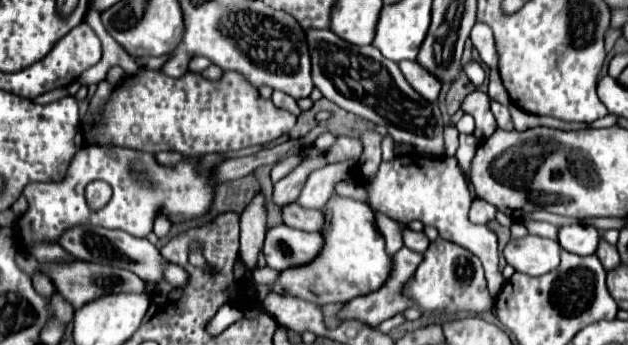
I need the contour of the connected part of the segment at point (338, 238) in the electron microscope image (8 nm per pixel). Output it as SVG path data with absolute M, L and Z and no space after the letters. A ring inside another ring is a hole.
M334 194L322 212L326 214L326 224L320 232L324 238L322 256L306 264L306 268L288 268L280 274L278 282L272 288L254 286L258 300L264 300L268 292L280 292L300 296L316 304L350 302L352 298L370 294L384 284L392 268L392 258L384 252L384 238L374 226L374 214L370 206Z

